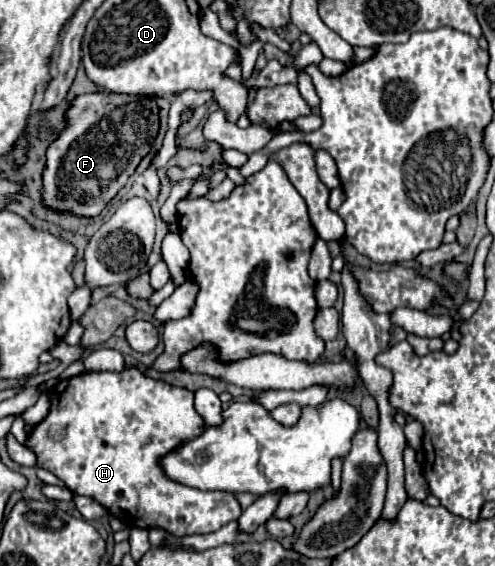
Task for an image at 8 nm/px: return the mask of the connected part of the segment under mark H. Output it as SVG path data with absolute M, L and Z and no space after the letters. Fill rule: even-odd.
M126 366L122 372L82 372L74 378L68 378L68 380L60 380L56 386L52 386L48 390L48 398L50 398L50 412L48 416L38 422L30 432L28 432L28 438L26 438L26 448L30 448L36 456L38 456L38 466L52 472L54 476L58 476L66 488L70 488L74 494L82 494L82 496L90 496L94 498L96 502L100 502L114 518L118 518L122 524L128 524L128 526L136 526L136 528L162 528L174 536L190 536L190 534L208 534L208 532L216 532L218 528L222 528L224 524L228 524L230 520L238 520L238 516L242 514L240 510L240 504L236 502L234 494L230 492L202 492L202 490L196 490L196 488L188 488L188 486L182 486L178 482L172 482L164 476L162 468L158 466L158 460L168 454L170 450L174 450L176 446L196 438L202 430L204 430L204 420L202 416L194 410L194 394L190 390L184 390L184 388L176 388L164 380L154 380L146 374L142 374L138 368L134 366Z

